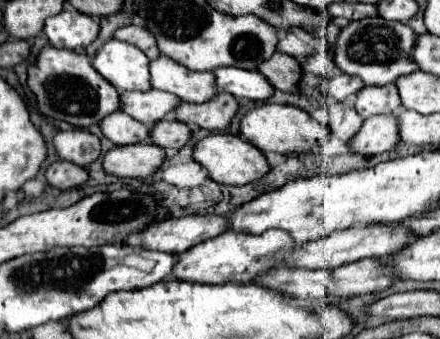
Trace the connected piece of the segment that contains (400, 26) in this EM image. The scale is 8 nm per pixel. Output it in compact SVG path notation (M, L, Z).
M380 16L364 18L358 22L350 22L346 28L342 28L334 50L334 60L342 72L350 76L360 76L368 86L394 84L400 76L418 70L418 64L414 64L412 60L412 48L416 38L416 32L404 22L384 20Z

